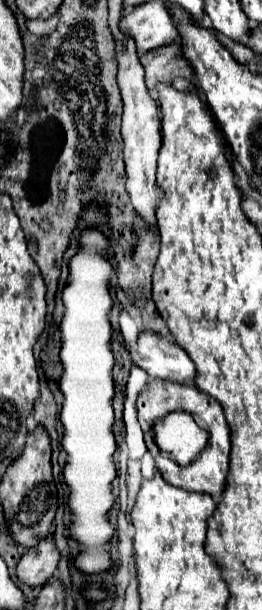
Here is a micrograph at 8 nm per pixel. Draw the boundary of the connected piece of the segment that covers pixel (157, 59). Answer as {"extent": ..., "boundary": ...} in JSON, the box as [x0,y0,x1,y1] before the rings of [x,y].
{"extent":[140,42,196,90],"boundary":[[[172,42],[168,46],[160,46],[152,52],[146,52],[140,56],[140,62],[146,72],[148,90],[154,90],[158,84],[172,82],[174,78],[186,78],[190,82],[196,82],[190,64],[182,60],[180,42]]]}

